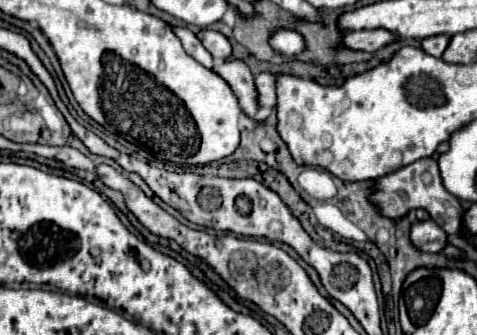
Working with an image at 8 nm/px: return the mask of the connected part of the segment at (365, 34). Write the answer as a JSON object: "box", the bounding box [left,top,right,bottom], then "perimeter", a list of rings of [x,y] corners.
{"box":[340,30,396,52],"perimeter":[[[358,30],[358,32],[346,32],[342,36],[340,46],[348,50],[364,50],[364,52],[376,52],[378,48],[386,46],[388,42],[394,42],[396,36],[388,30]]]}

